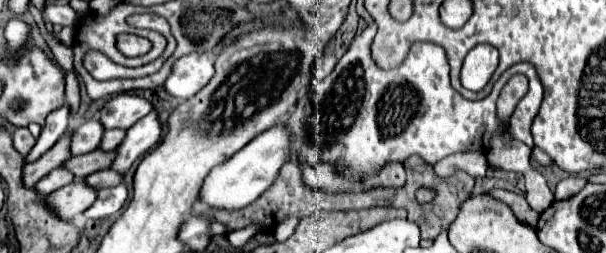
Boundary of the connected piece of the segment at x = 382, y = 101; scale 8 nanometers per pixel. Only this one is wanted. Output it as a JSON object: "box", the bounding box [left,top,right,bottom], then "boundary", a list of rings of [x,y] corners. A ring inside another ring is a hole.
{"box":[285,22,543,182],"boundary":[[[372,22],[359,36],[355,36],[333,72],[325,80],[313,84],[309,104],[301,116],[299,110],[295,110],[285,120],[285,126],[291,132],[291,162],[313,168],[335,164],[343,178],[361,182],[377,176],[389,162],[403,162],[413,154],[421,156],[429,164],[457,152],[479,150],[485,154],[489,152],[489,140],[499,132],[505,132],[533,148],[529,128],[539,112],[543,86],[529,62],[519,62],[507,68],[487,98],[471,102],[451,88],[447,56],[437,44],[415,42],[401,68],[387,72],[379,70],[371,58],[369,46],[365,44],[365,38],[373,38],[376,32],[377,26]],[[519,72],[529,78],[529,92],[521,98],[521,114],[511,114],[503,122],[497,116],[495,102],[505,82]]]}

